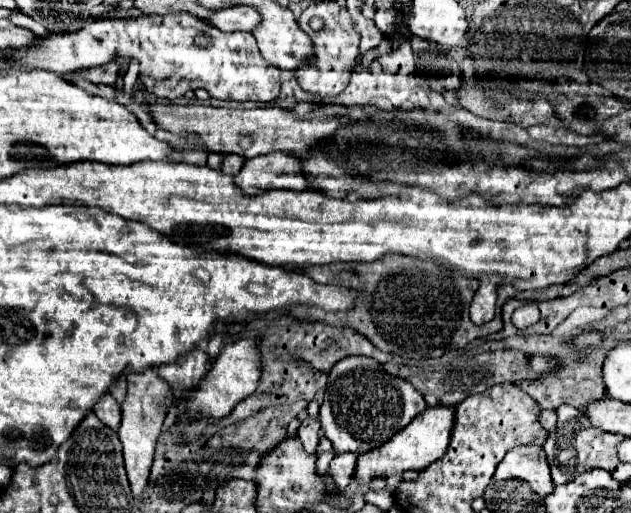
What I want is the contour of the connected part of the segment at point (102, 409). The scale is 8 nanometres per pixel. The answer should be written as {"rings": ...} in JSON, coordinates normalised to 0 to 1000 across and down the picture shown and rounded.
{"rings":[[[168,768],[165,776],[158,776],[149,788],[149,807],[158,815],[162,827],[168,827],[177,838],[187,838],[187,830],[190,830],[190,791],[184,788],[184,780],[174,768]]]}

